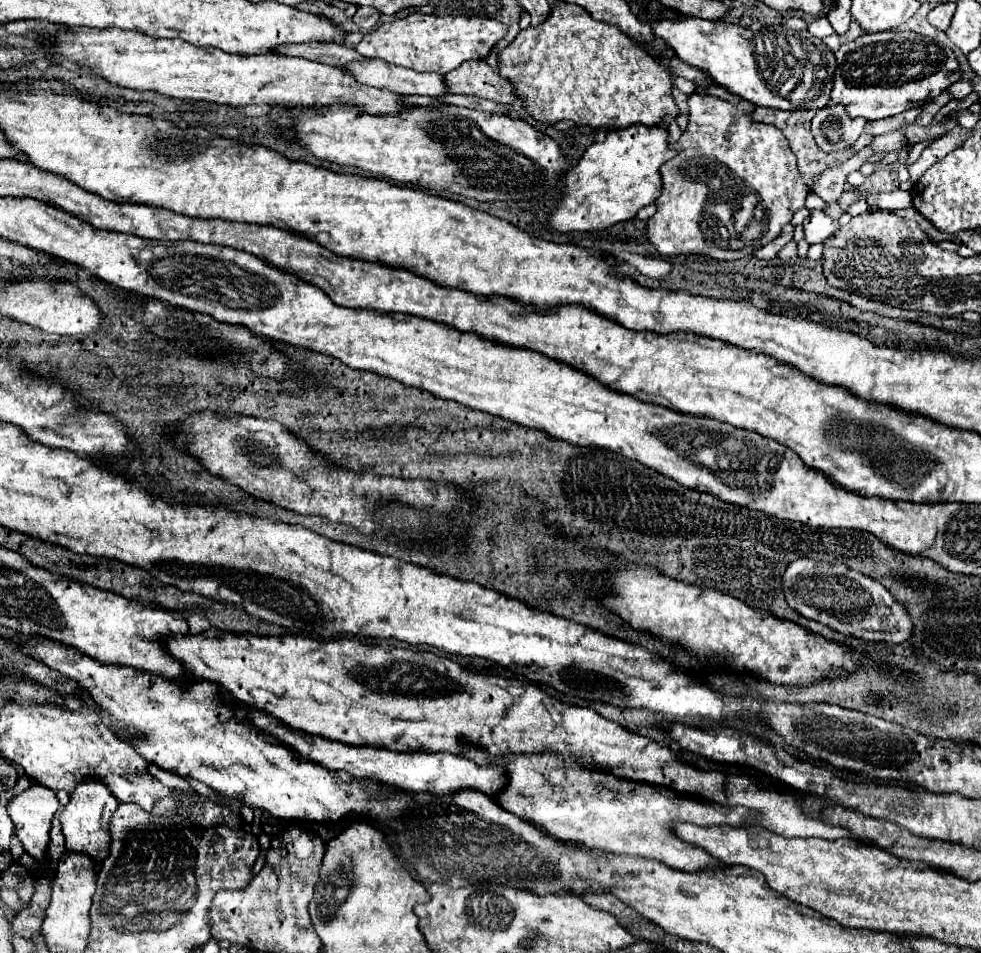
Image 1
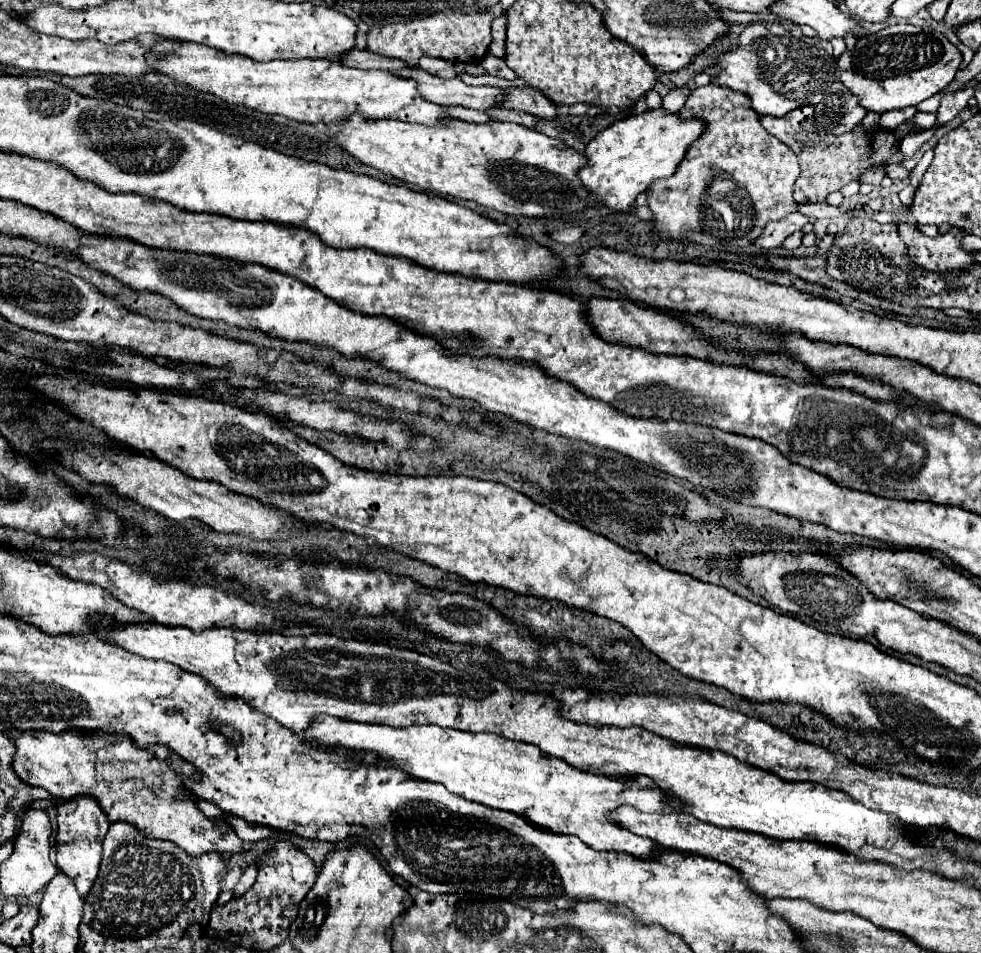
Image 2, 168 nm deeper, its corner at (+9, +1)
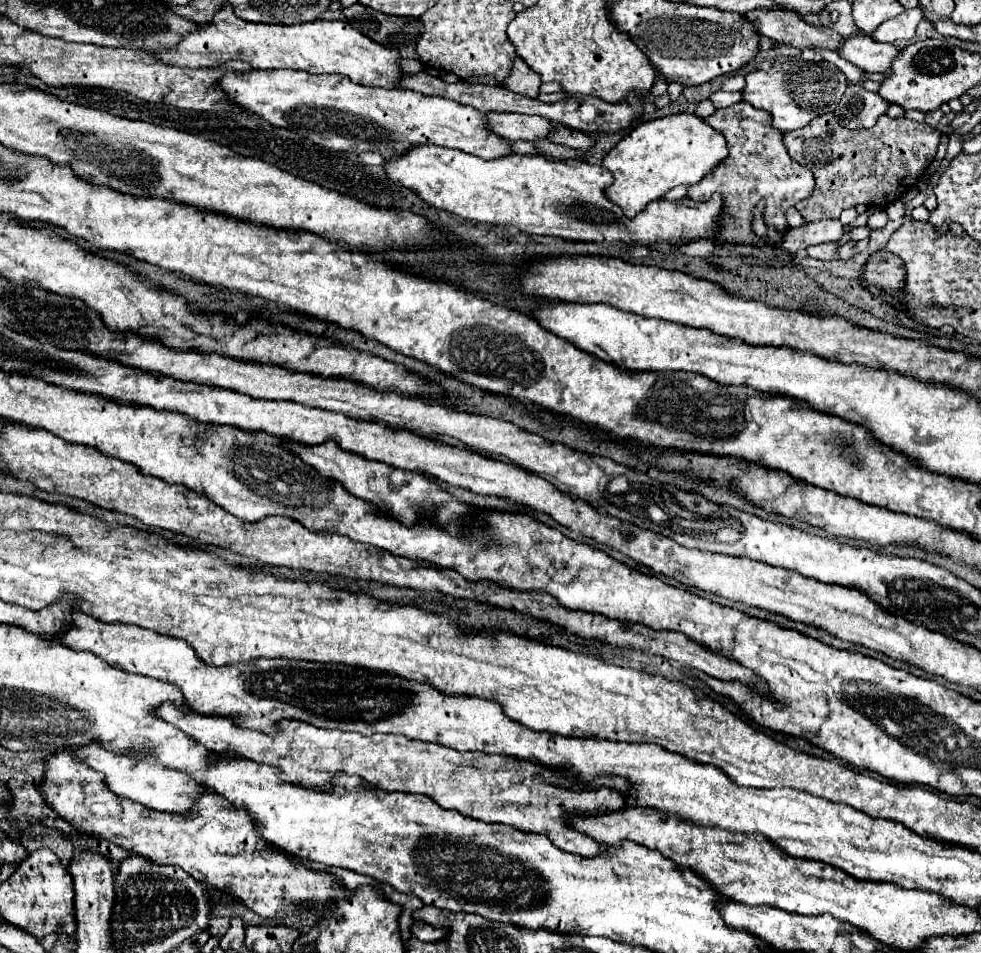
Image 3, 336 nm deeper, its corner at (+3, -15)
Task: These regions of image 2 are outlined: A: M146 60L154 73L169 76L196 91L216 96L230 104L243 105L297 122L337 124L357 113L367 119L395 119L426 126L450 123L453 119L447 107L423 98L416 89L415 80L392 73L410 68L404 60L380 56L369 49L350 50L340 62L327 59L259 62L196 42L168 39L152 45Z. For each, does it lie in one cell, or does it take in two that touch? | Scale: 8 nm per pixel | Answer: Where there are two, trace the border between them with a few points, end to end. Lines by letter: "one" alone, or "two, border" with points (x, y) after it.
A: two, border (340, 62), (350, 67), (391, 71)

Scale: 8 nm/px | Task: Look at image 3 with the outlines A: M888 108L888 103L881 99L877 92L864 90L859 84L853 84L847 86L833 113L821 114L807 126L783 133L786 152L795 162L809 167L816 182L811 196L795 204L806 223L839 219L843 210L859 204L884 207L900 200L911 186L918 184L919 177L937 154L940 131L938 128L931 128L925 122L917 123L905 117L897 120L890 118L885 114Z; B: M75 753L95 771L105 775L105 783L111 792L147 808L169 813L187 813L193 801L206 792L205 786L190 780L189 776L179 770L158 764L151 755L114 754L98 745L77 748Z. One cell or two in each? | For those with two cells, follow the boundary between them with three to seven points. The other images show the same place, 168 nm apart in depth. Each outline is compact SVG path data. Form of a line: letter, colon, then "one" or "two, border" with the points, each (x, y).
A: two, border (833, 113), (834, 119), (850, 130), (872, 127), (882, 114), (885, 115)
B: one

